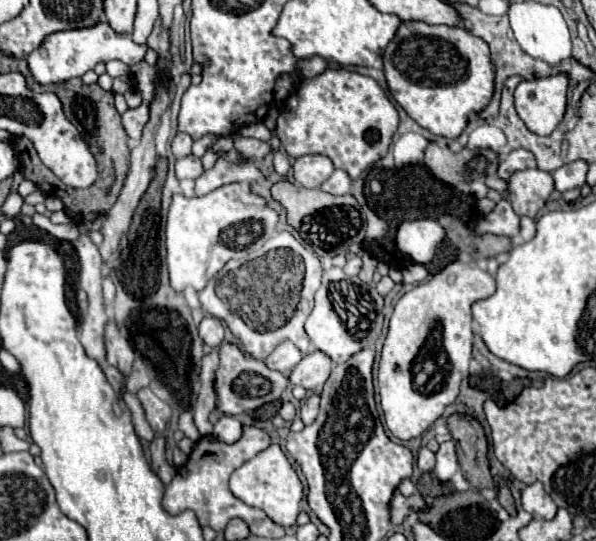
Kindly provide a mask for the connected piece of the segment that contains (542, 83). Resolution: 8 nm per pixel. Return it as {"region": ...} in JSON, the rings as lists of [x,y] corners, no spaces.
{"region":[[[557,74],[525,80],[517,86],[515,106],[529,130],[541,136],[555,130],[557,122],[561,122],[561,114],[565,114],[567,84],[569,78],[565,74]]]}

